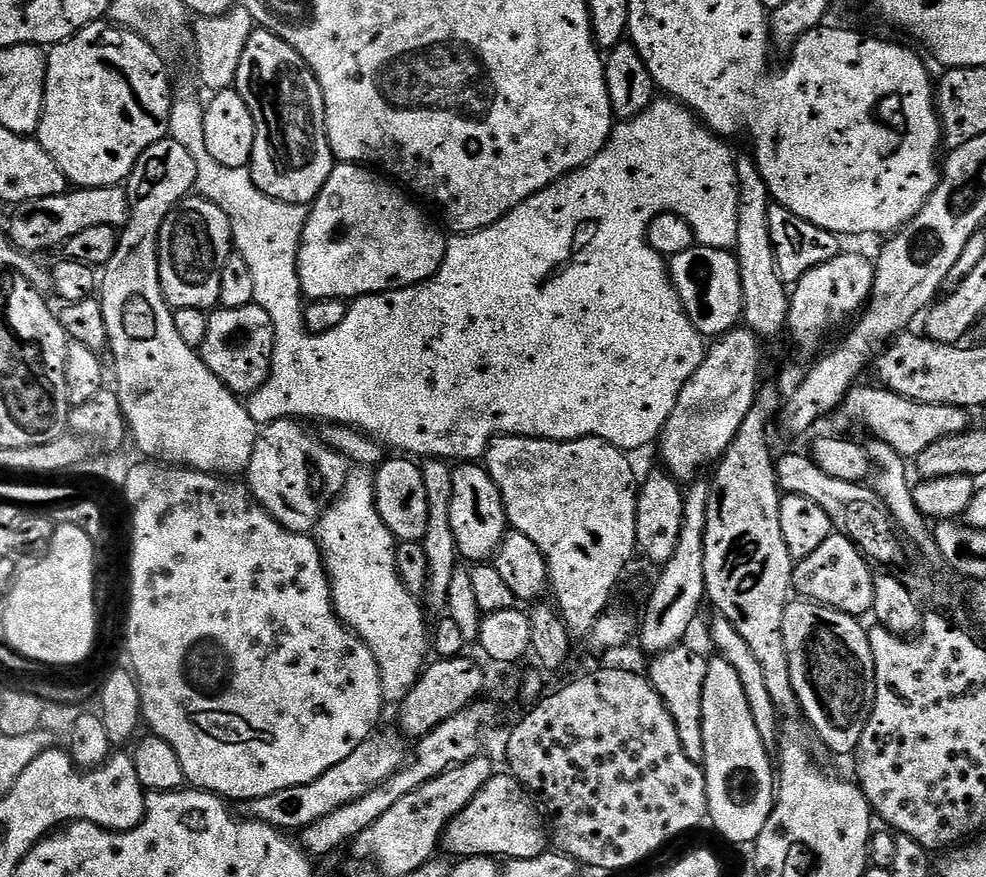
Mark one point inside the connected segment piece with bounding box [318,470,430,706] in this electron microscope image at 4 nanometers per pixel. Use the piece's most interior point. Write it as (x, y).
(359, 551)

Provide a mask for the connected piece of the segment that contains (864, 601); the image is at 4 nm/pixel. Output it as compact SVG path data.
M834 532L828 536L813 554L797 561L792 569L793 587L802 589L801 595L815 603L827 604L828 607L848 613L857 618L869 615L874 600L873 582L875 575L869 561L844 535Z

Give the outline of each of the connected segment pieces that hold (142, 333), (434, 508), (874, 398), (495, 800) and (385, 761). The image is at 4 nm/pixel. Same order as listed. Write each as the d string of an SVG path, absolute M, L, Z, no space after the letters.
M165 138L154 143L143 151L135 163L134 170L128 176L126 181L125 192L130 202L130 214L128 220L120 232L120 241L114 250L114 258L105 264L102 269L102 279L98 284L98 299L102 306L102 314L106 314L106 330L108 331L108 348L112 352L112 364L116 367L116 384L114 390L118 394L118 402L122 402L122 414L124 421L128 423L128 431L131 439L136 439L136 444L145 452L145 457L153 461L167 464L169 466L183 466L186 468L195 468L198 472L210 472L213 474L236 474L232 472L243 473L250 462L250 454L254 454L254 446L258 435L258 426L254 418L250 418L245 401L236 393L232 392L225 386L219 378L206 366L206 362L200 357L199 351L186 342L178 335L178 329L174 326L172 317L173 309L170 307L168 300L164 296L164 291L160 285L160 232L164 225L165 219L172 212L172 209L185 199L195 187L197 180L197 167L194 158L188 150L177 140Z
M428 458L422 464L422 479L426 481L426 498L430 502L430 518L426 524L426 534L422 541L428 563L428 585L422 594L422 600L429 613L443 613L447 609L450 581L454 578L456 569L462 560L460 551L456 549L454 542L454 530L450 527L450 498L454 498L452 470L453 465L446 460Z
M854 386L848 391L844 403L838 409L838 416L857 424L860 428L868 428L868 432L879 443L890 446L899 456L914 458L926 450L934 442L947 436L969 431L969 409L950 406L949 404L923 404L905 396L899 396L883 386L876 388L860 388Z
M495 773L470 805L448 823L442 841L453 857L490 856L511 860L538 857L550 844L548 828L531 793L511 773Z
M395 727L383 728L373 732L370 739L362 742L354 754L349 754L342 762L338 762L338 766L330 766L326 774L314 778L314 782L302 786L286 786L286 790L274 790L274 794L243 801L243 815L250 820L260 820L271 828L296 834L306 826L318 822L318 818L326 818L326 814L339 807L358 802L358 798L370 794L374 786L382 786L382 782L386 782L386 778L390 778L390 774L397 772L406 762L405 737Z

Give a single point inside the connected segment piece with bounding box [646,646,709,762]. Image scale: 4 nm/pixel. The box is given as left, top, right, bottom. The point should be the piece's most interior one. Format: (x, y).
(677, 675)

